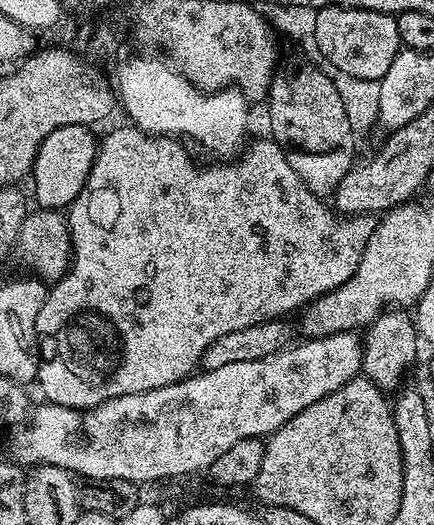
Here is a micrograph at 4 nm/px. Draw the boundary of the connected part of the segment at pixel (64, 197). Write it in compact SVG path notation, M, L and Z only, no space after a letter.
M60 126L60 130L52 130L44 142L40 142L38 152L34 156L34 200L42 210L66 210L80 194L84 182L88 182L88 174L92 170L92 162L98 153L99 137L84 126Z

